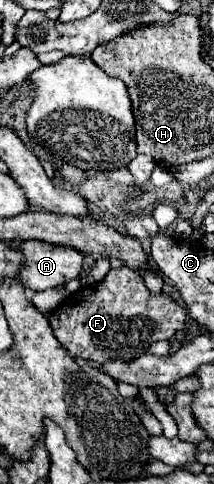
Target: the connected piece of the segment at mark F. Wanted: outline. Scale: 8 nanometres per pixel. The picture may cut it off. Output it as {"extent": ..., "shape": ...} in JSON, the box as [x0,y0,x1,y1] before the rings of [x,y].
{"extent":[48,267,186,365],"shape":[[[118,267],[110,269],[96,285],[72,293],[48,315],[48,321],[56,339],[72,357],[104,365],[122,357],[136,359],[144,355],[154,341],[170,339],[178,329],[186,327],[186,311],[164,293],[152,295],[138,271]]]}

